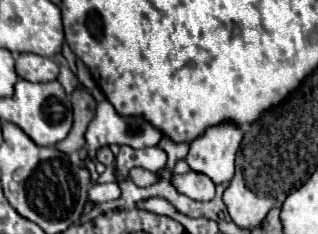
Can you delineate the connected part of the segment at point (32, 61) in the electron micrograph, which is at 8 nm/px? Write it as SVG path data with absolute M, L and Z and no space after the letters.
M20 53L16 59L16 73L26 81L46 83L58 77L58 65L48 57L40 57L34 53Z

